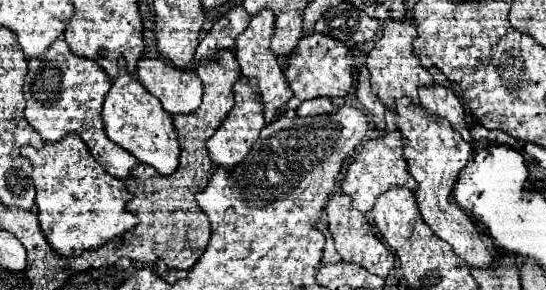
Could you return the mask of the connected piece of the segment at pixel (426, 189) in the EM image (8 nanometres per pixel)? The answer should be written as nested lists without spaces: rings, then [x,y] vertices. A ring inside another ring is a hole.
[[[406,96],[394,102],[394,116],[396,116],[394,120],[396,128],[402,134],[408,172],[418,182],[418,188],[414,194],[416,194],[418,208],[420,208],[424,222],[432,228],[432,232],[438,238],[446,240],[454,248],[454,252],[460,258],[464,258],[464,262],[472,266],[490,266],[496,260],[496,256],[488,250],[486,242],[476,232],[476,226],[470,220],[470,216],[456,202],[450,202],[452,184],[456,182],[458,172],[468,162],[470,144],[464,142],[456,130],[452,130],[448,120],[432,114],[420,104],[414,104]]]

